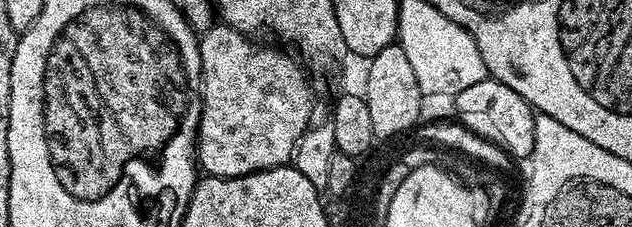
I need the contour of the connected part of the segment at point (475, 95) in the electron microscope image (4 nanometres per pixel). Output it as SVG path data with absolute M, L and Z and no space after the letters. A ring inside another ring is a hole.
M487 77L476 81L476 85L461 88L453 96L454 111L457 122L462 123L472 133L483 137L495 137L500 150L505 151L511 160L529 160L534 152L534 117L535 110L516 89L508 89L500 80Z

